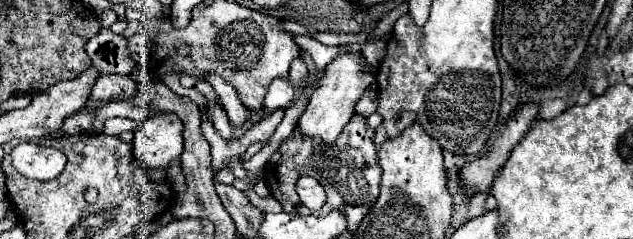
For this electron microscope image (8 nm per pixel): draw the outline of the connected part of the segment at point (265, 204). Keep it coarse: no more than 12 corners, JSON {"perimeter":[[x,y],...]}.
{"perimeter":[[254,190],[246,196],[262,212],[282,212],[272,196],[260,198]]}

